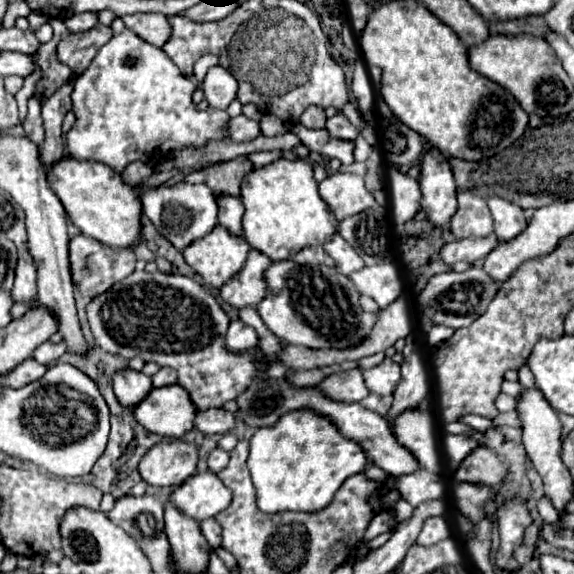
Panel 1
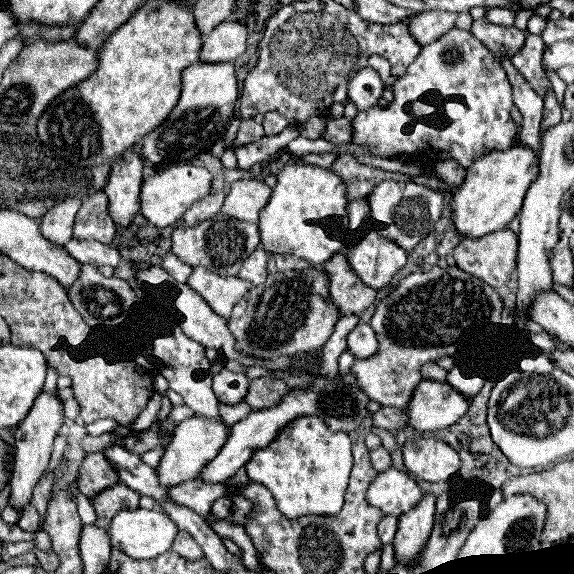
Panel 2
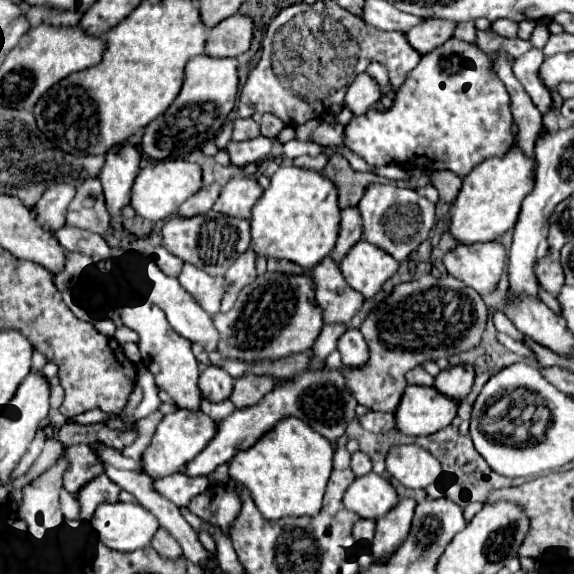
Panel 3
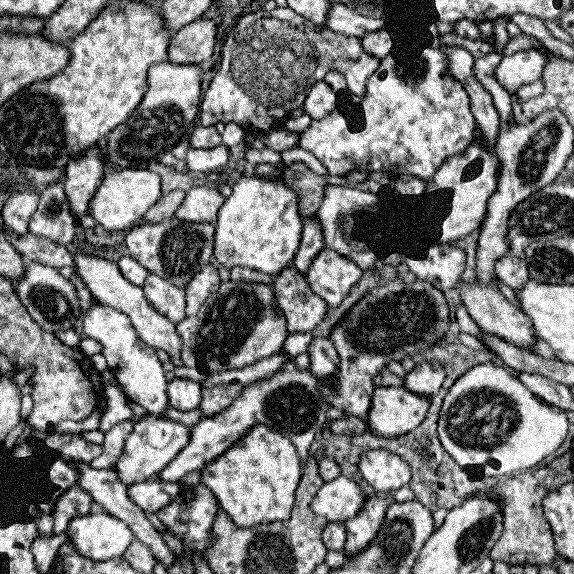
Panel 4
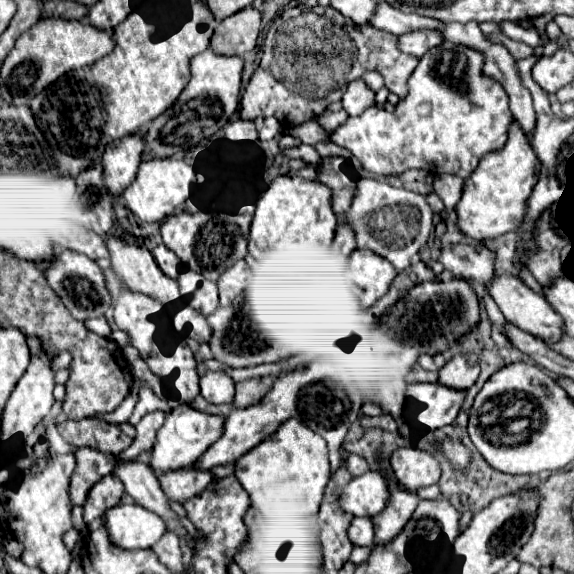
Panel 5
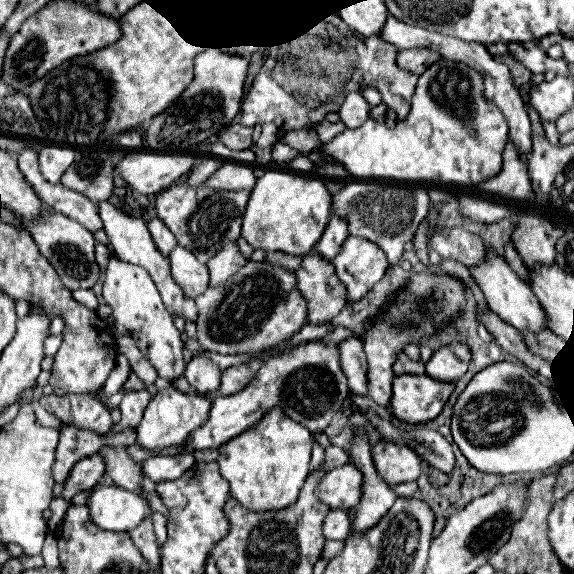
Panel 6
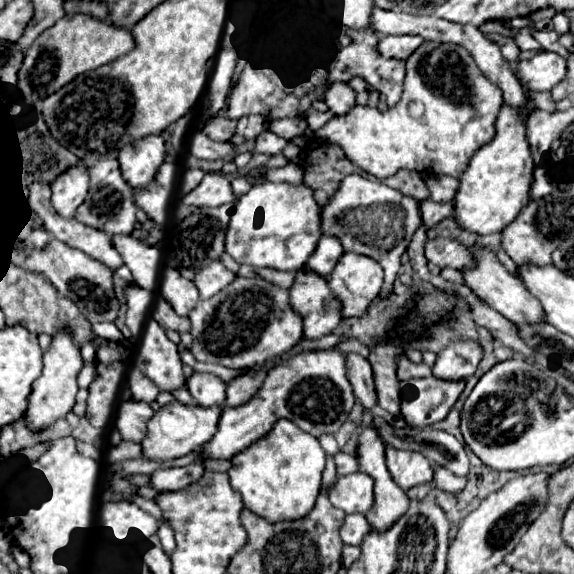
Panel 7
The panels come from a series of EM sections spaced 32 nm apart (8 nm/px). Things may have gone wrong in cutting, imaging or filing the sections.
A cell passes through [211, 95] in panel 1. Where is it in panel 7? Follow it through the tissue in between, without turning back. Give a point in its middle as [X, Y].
[341, 98]

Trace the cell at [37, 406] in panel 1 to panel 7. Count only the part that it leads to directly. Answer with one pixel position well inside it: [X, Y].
[515, 419]

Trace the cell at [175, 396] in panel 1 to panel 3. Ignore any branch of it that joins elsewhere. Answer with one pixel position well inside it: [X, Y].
[421, 412]

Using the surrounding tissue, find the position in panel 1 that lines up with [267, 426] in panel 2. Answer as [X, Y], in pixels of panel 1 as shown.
[344, 420]

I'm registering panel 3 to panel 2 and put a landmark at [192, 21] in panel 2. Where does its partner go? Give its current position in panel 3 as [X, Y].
[195, 16]

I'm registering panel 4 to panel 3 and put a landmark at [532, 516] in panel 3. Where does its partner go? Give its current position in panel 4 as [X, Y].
[503, 516]

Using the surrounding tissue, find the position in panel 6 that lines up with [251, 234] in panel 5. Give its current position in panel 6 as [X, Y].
[247, 214]

